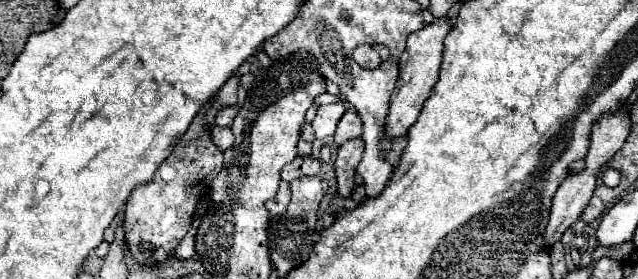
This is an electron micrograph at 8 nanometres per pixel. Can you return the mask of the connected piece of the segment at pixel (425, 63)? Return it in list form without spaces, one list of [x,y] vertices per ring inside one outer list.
[[[444,17],[444,19],[436,19],[434,23],[426,25],[422,31],[416,31],[408,37],[406,51],[400,55],[400,77],[398,77],[396,87],[392,91],[392,97],[390,97],[384,139],[380,141],[380,157],[388,155],[388,151],[392,149],[392,139],[404,137],[408,133],[408,129],[416,123],[424,101],[428,99],[432,87],[438,81],[444,37],[450,33],[450,29],[452,29],[452,23],[450,23],[448,17]]]

